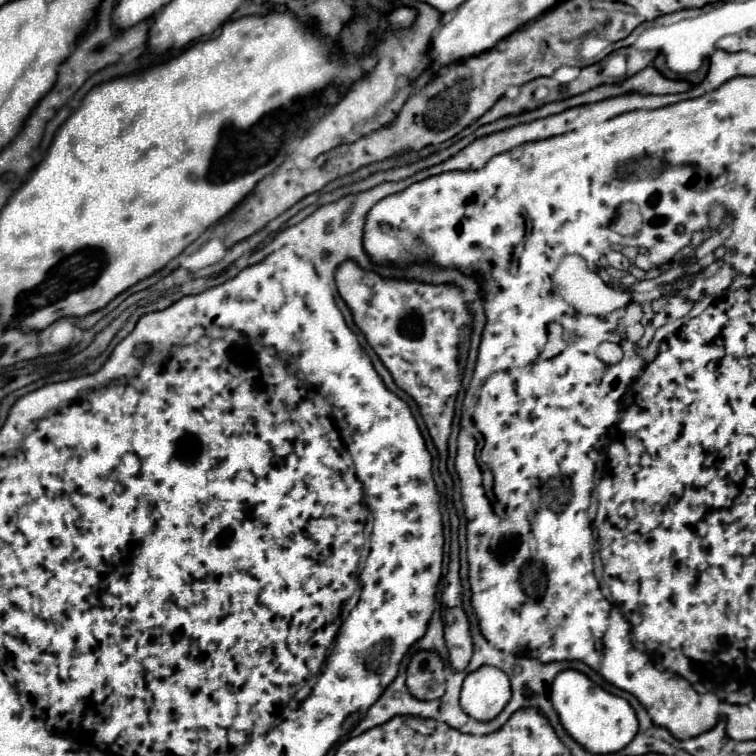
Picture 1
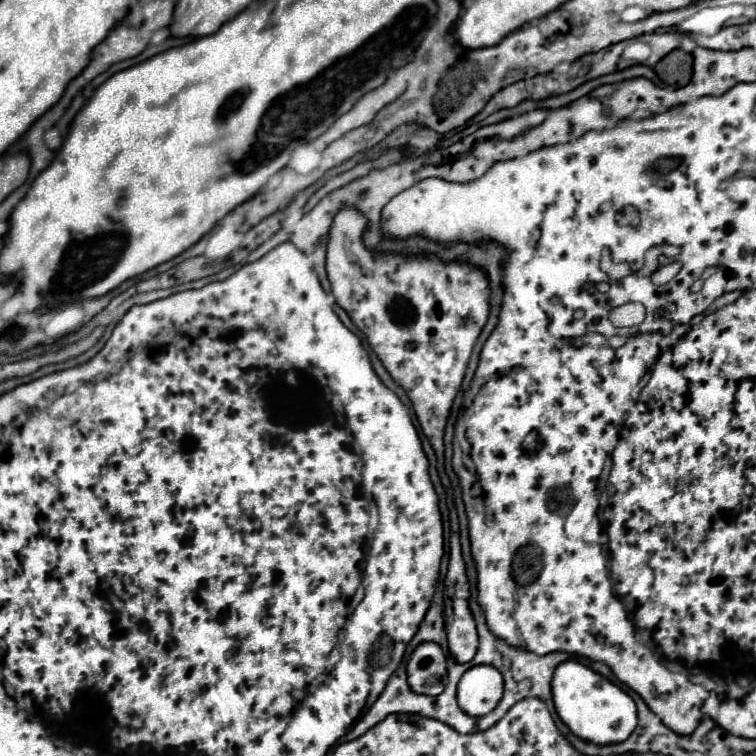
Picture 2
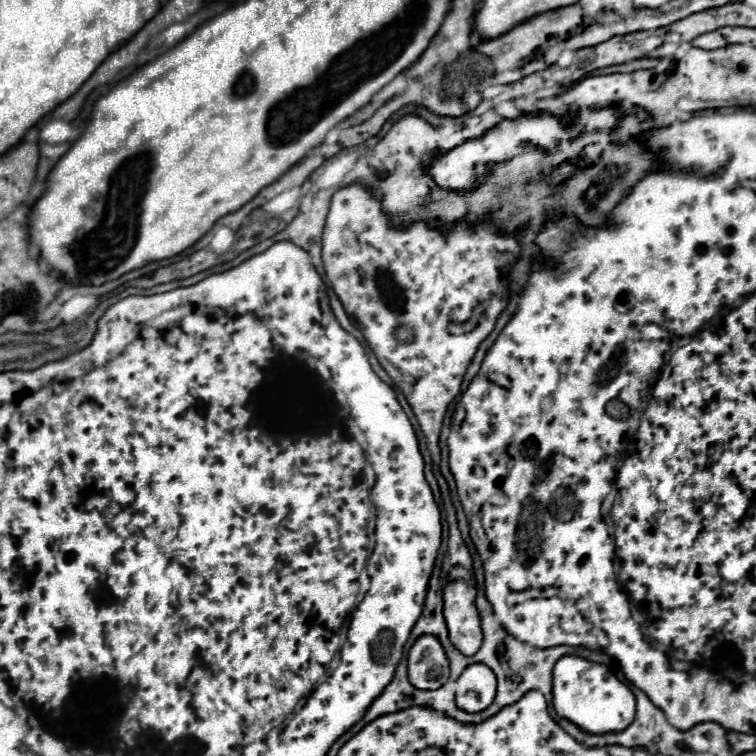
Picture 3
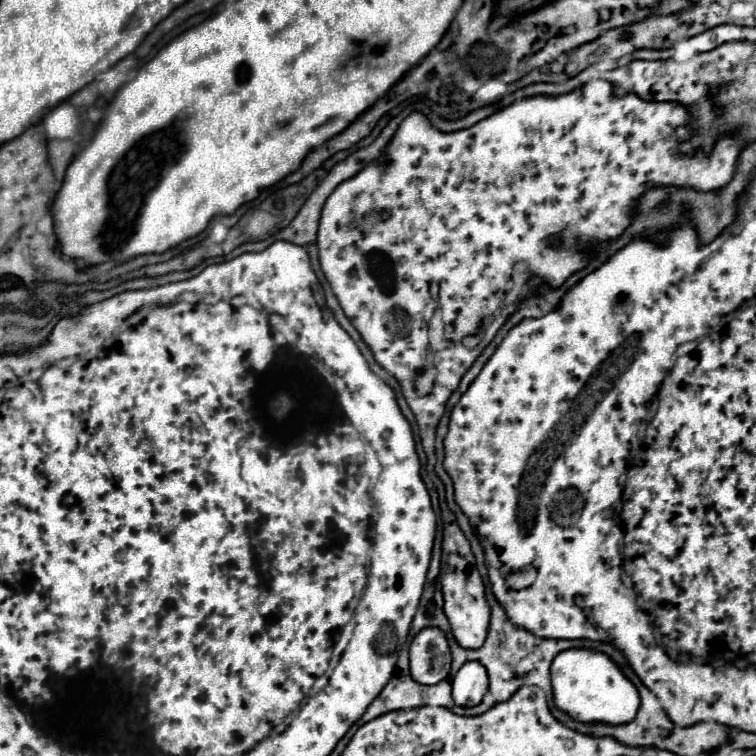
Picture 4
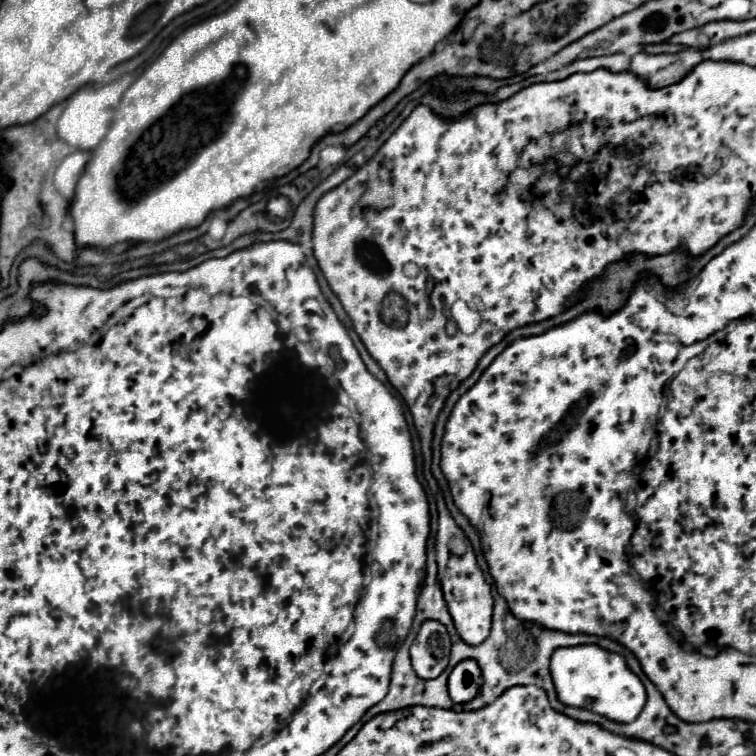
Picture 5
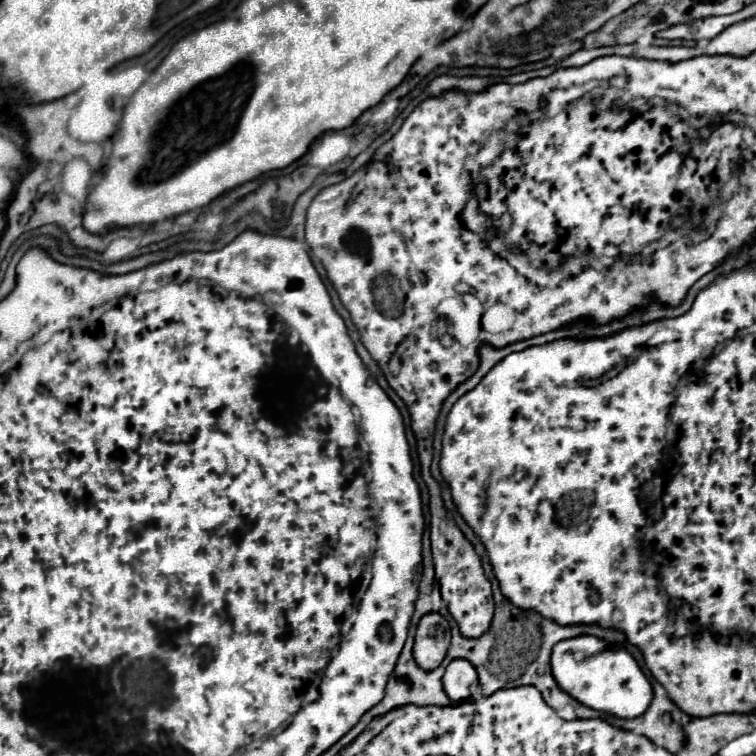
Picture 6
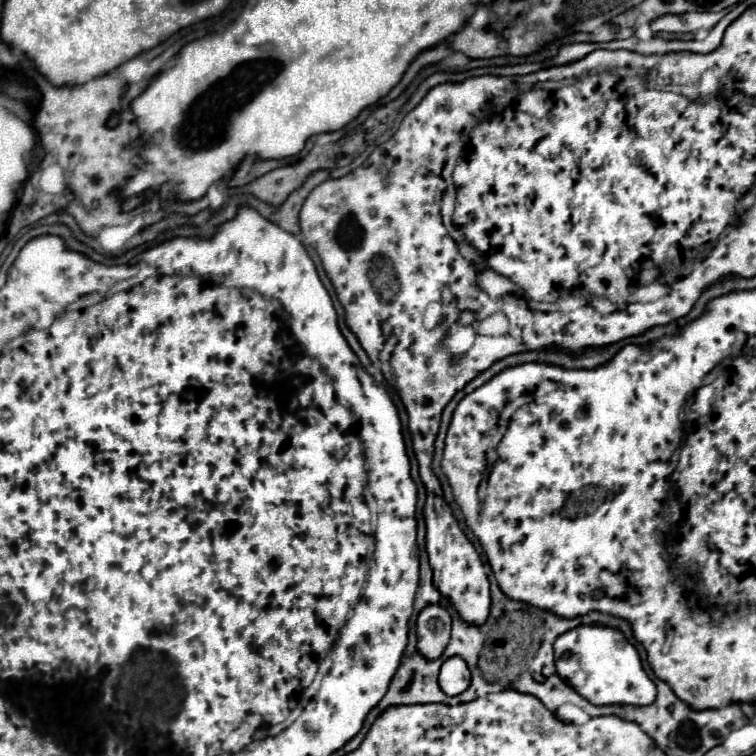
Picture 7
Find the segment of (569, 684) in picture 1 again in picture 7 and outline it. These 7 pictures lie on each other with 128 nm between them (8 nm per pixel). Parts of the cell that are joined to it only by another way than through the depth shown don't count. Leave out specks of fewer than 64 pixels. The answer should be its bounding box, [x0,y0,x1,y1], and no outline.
[554,624,656,706]

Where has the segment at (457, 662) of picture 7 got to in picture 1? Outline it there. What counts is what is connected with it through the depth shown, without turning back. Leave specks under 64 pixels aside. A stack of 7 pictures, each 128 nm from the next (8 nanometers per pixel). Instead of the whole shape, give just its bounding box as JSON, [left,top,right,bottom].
[460,666,510,722]

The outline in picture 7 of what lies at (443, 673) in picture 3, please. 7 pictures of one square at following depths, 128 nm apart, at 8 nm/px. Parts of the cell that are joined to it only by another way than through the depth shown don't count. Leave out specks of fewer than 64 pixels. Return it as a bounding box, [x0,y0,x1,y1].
[418,604,450,658]

